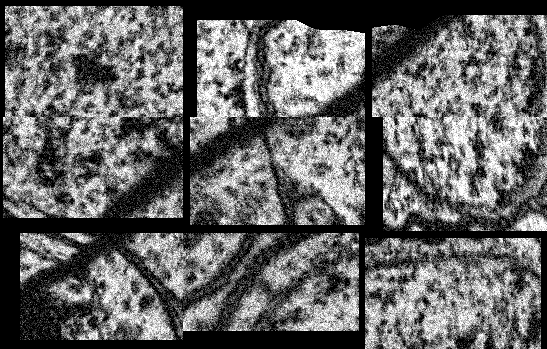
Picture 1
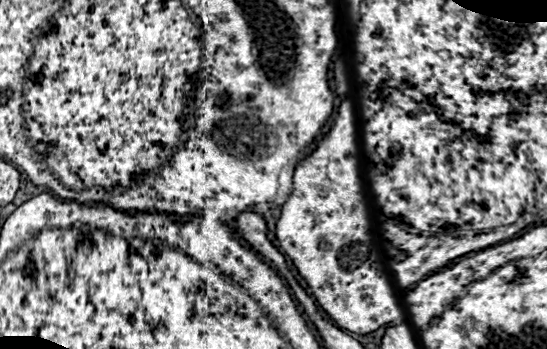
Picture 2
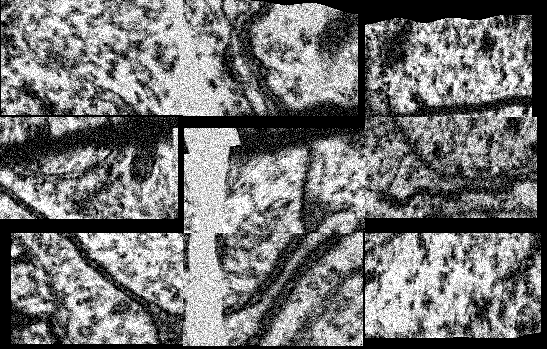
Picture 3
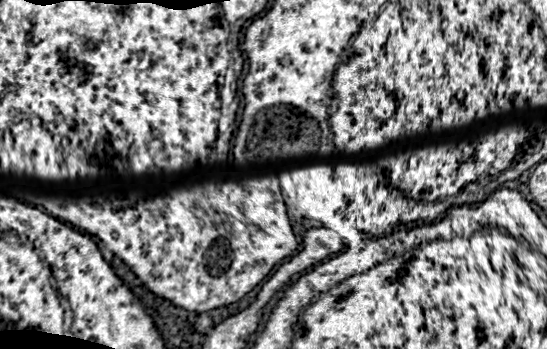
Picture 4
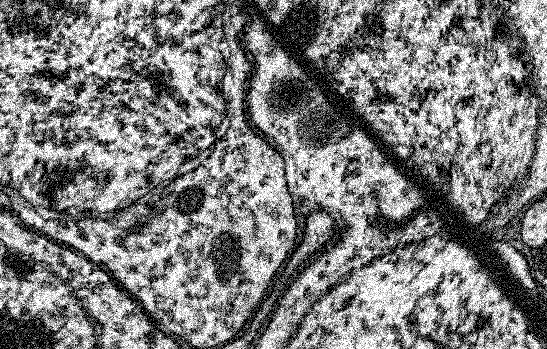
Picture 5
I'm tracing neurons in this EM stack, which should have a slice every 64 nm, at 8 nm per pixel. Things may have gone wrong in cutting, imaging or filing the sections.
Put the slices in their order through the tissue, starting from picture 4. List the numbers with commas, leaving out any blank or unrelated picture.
4, 1, 3, 5, 2

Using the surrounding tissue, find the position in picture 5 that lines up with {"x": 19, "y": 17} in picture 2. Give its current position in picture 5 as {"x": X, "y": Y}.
{"x": 530, "y": 22}

